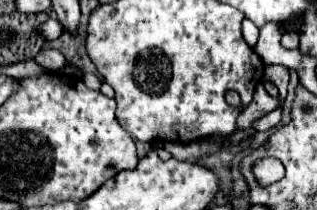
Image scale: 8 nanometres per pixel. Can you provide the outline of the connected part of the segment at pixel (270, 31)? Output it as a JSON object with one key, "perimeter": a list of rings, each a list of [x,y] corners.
{"perimeter":[[[264,24],[264,28],[260,28],[260,38],[254,50],[264,60],[264,64],[288,64],[294,58],[294,52],[298,60],[298,52],[300,52],[298,48],[286,50],[280,46],[282,34],[284,34],[284,26],[280,24]]]}

